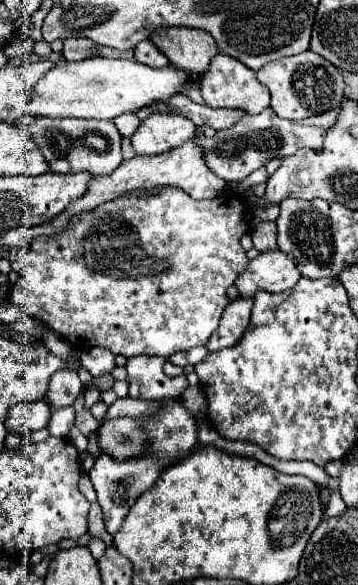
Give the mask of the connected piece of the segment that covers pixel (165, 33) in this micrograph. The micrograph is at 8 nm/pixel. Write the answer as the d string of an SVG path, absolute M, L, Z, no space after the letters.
M159 28L149 38L173 66L189 68L189 72L205 72L219 54L215 38L195 28Z

